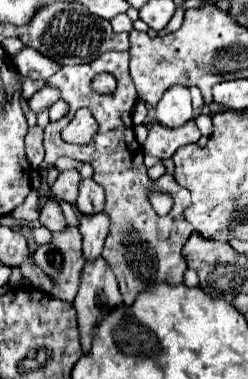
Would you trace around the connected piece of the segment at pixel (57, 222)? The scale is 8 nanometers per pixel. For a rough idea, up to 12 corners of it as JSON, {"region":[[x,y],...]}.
{"region":[[47,200],[39,222],[51,232],[67,228],[59,204]]}

